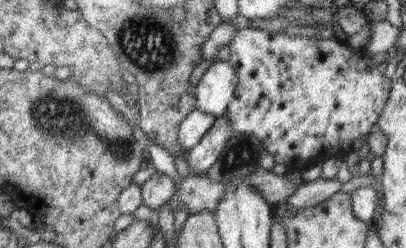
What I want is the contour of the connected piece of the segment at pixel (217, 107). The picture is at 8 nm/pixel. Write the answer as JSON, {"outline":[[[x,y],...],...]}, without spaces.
{"outline":[[[217,60],[194,88],[196,109],[221,117],[235,93],[238,76],[228,61]]]}

